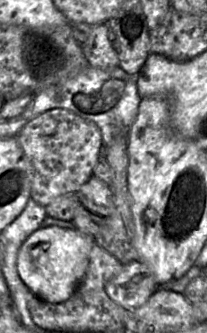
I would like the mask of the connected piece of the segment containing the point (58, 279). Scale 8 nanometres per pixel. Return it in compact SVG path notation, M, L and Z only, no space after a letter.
M39 228L21 245L16 259L18 275L38 298L52 304L68 300L83 279L95 240L75 229Z

